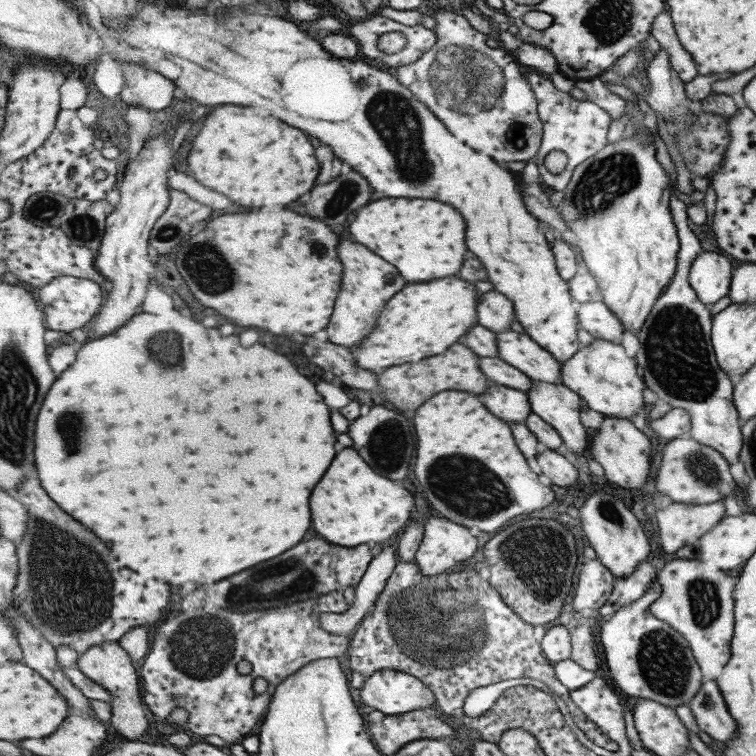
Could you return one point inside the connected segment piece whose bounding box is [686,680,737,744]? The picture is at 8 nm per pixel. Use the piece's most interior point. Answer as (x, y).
(709, 710)

